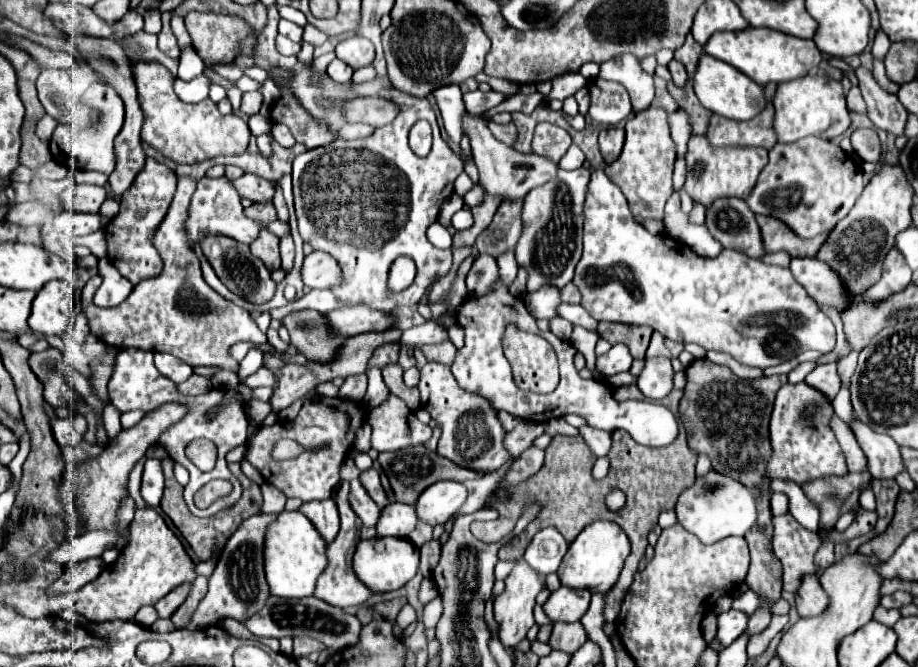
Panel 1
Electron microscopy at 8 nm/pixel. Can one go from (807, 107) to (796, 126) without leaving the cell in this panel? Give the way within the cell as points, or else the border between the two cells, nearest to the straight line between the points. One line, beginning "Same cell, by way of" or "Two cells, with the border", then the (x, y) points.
Same cell, by way of (797, 118)

